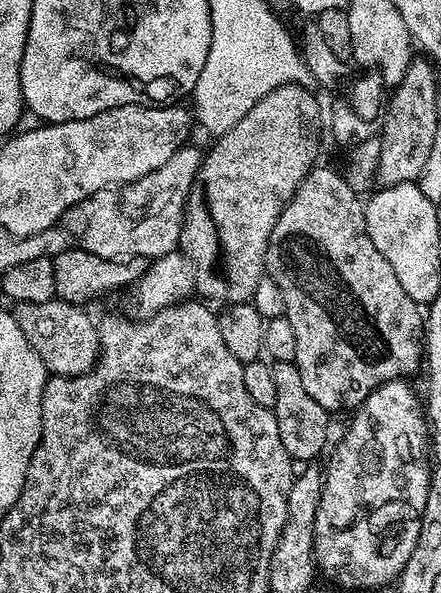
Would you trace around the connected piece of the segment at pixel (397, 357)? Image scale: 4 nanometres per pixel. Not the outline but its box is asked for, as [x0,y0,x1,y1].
[265,167,423,415]

